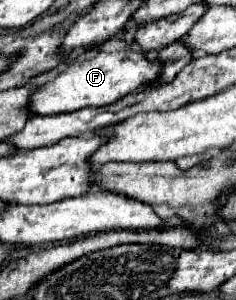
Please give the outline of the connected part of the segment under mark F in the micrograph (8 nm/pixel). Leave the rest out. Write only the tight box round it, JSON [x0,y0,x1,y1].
[27,51,159,115]

